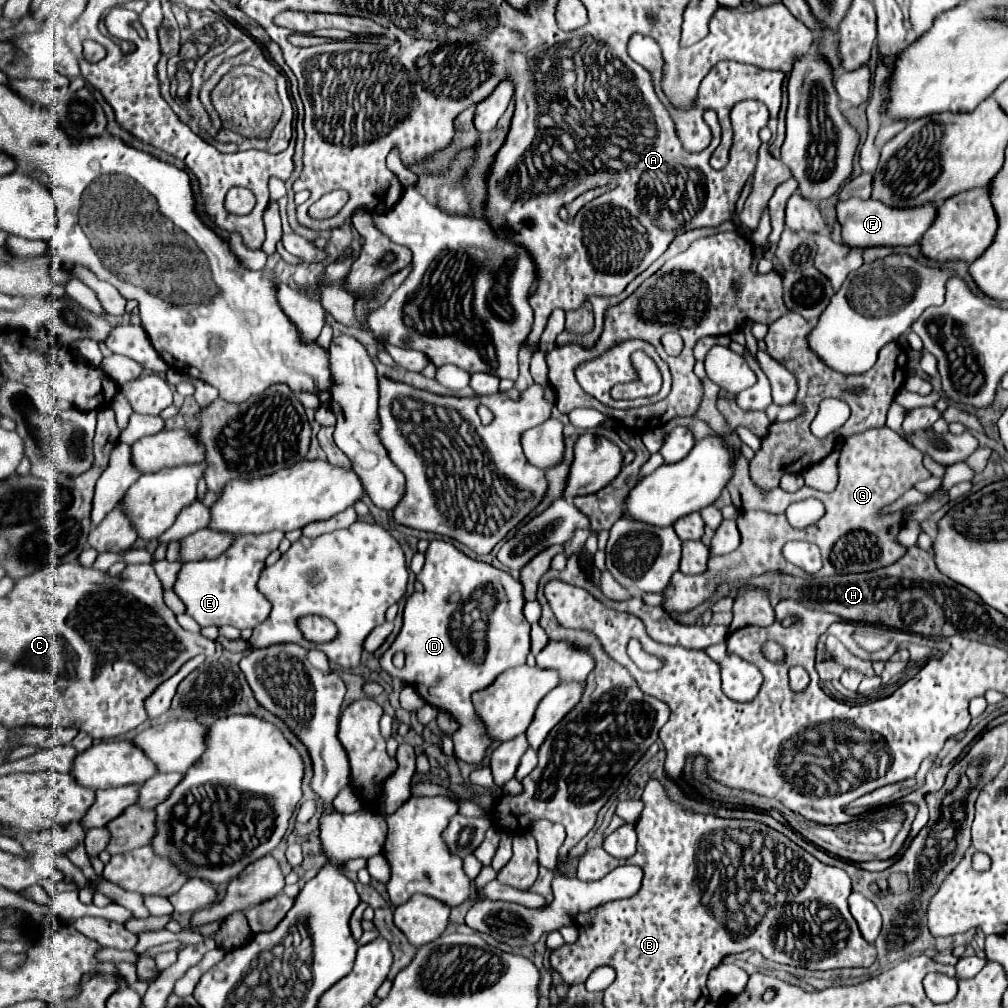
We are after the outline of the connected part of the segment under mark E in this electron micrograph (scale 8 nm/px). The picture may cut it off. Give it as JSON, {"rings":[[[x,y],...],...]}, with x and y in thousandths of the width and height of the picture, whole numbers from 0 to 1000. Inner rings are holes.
{"rings":[[[277,527],[249,533],[233,533],[229,543],[217,553],[189,557],[182,561],[176,568],[172,586],[186,602],[184,608],[189,610],[199,622],[231,620],[235,624],[251,624],[253,620],[263,616],[269,606],[269,598],[255,586],[253,578],[259,564],[263,563],[265,551],[277,543],[281,533],[283,529]]]}

